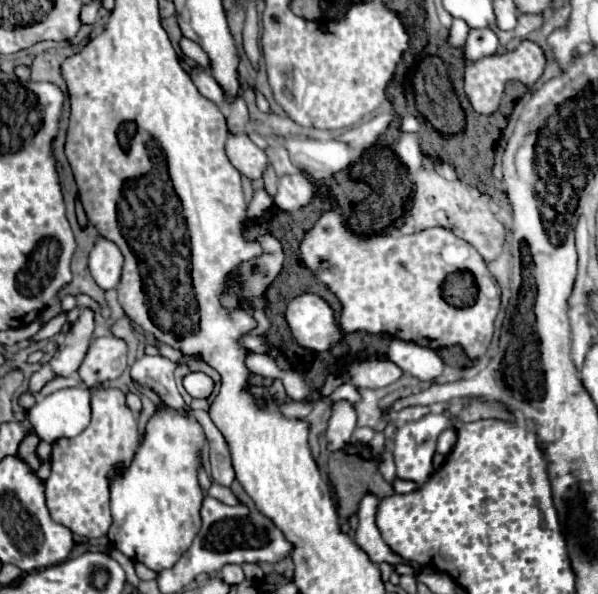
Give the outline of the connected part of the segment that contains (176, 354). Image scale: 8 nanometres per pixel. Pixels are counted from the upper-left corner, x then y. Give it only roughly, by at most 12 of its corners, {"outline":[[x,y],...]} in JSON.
{"outline":[[168,345],[159,349],[162,356],[178,363],[180,359],[201,360],[201,356],[183,356]]}

